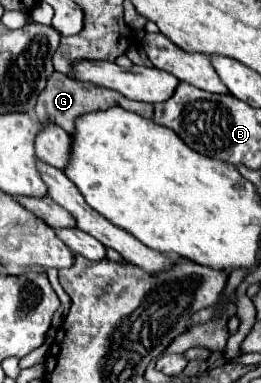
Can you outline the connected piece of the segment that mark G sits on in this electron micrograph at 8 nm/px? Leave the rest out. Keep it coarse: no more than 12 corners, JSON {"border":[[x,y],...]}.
{"border":[[52,73],[38,95],[40,123],[72,135],[80,115],[122,107],[152,119],[154,107]]}

